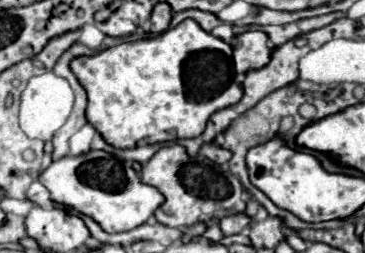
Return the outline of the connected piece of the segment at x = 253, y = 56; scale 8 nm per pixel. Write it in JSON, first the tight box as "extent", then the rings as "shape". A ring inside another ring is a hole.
{"extent":[232,31,272,73],"shape":[[[246,31],[236,35],[232,41],[234,67],[236,73],[248,73],[252,69],[262,69],[272,59],[272,49],[264,31]]]}

